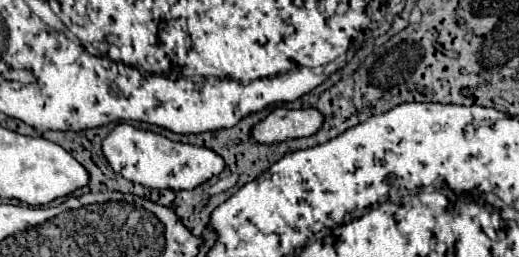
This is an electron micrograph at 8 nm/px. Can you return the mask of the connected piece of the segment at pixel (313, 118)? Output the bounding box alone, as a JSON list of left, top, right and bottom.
[251,108,323,144]

